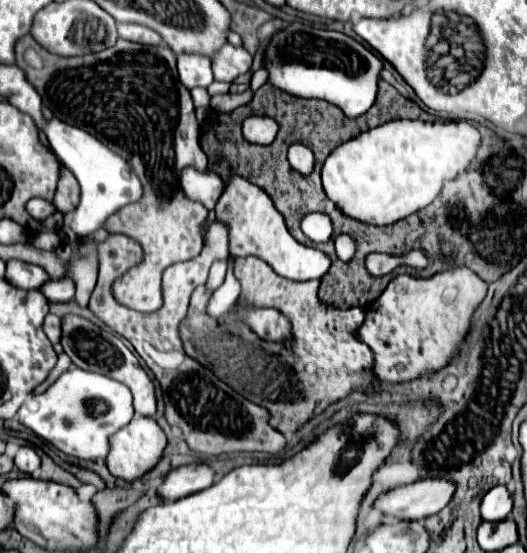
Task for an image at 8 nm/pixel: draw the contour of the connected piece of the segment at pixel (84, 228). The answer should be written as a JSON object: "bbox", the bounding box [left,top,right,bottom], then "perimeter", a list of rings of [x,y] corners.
{"bbox":[44,119,142,235],"perimeter":[[[52,119],[44,127],[46,139],[56,153],[56,157],[62,161],[62,165],[72,171],[80,185],[80,205],[76,211],[70,211],[64,215],[64,223],[78,235],[90,235],[98,229],[104,229],[104,223],[112,213],[122,209],[124,205],[136,203],[142,197],[142,185],[136,173],[132,173],[132,167],[128,161],[124,161],[118,153],[112,153],[102,141],[98,141],[94,135],[80,127],[72,127],[64,121]]]}

